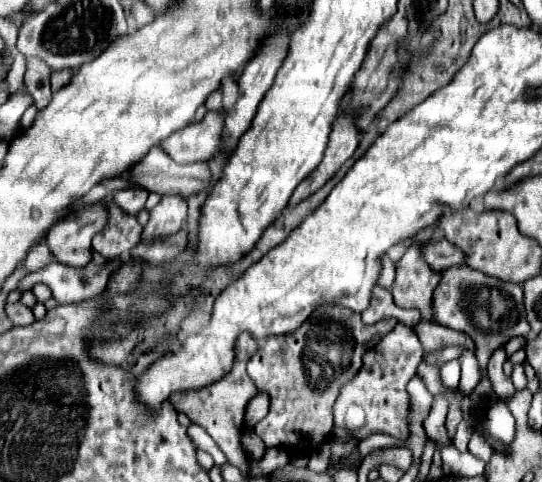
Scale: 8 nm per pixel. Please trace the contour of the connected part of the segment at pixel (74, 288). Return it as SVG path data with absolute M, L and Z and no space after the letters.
M120 259L114 261L104 261L104 263L96 263L90 261L86 267L70 267L70 265L62 265L58 261L46 265L44 269L36 271L36 273L28 273L20 283L18 289L26 291L30 289L34 283L42 281L46 283L52 293L54 299L64 305L64 303L76 303L76 301L84 301L90 299L92 295L102 293L102 289L108 283L108 275L120 265Z

